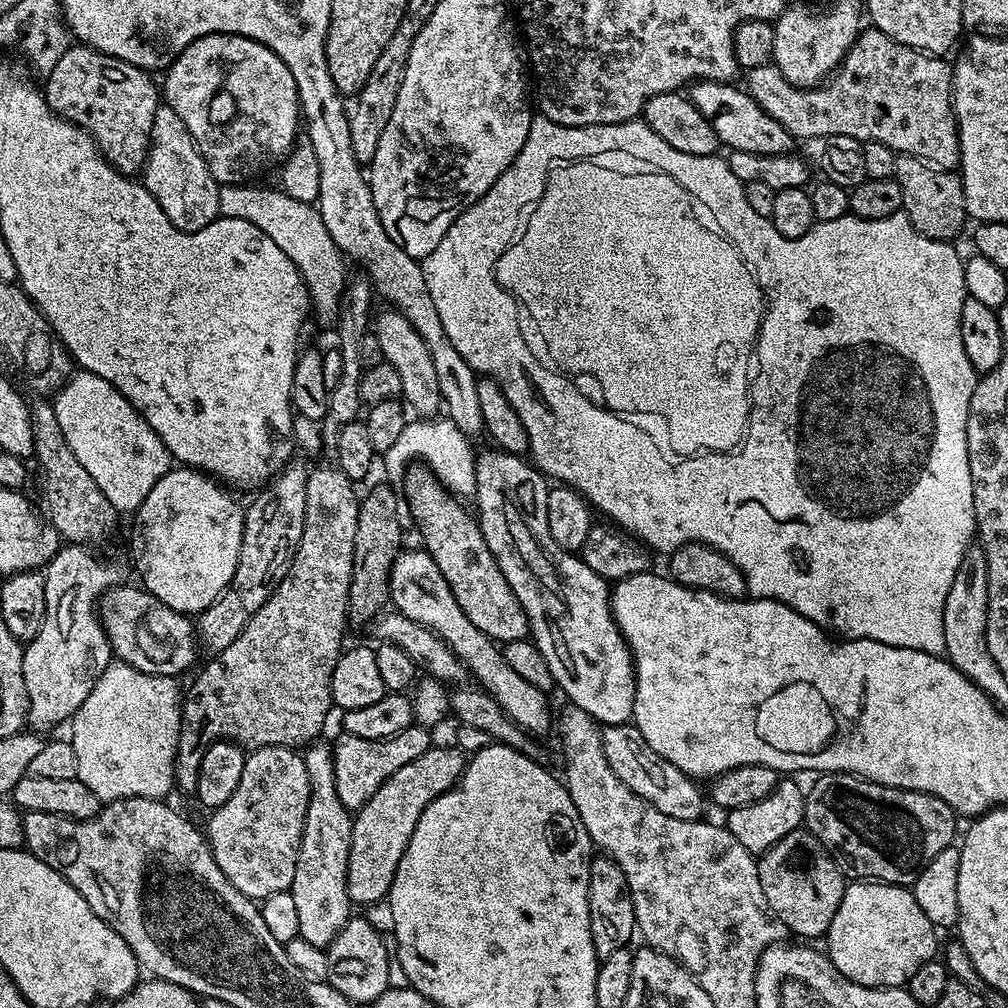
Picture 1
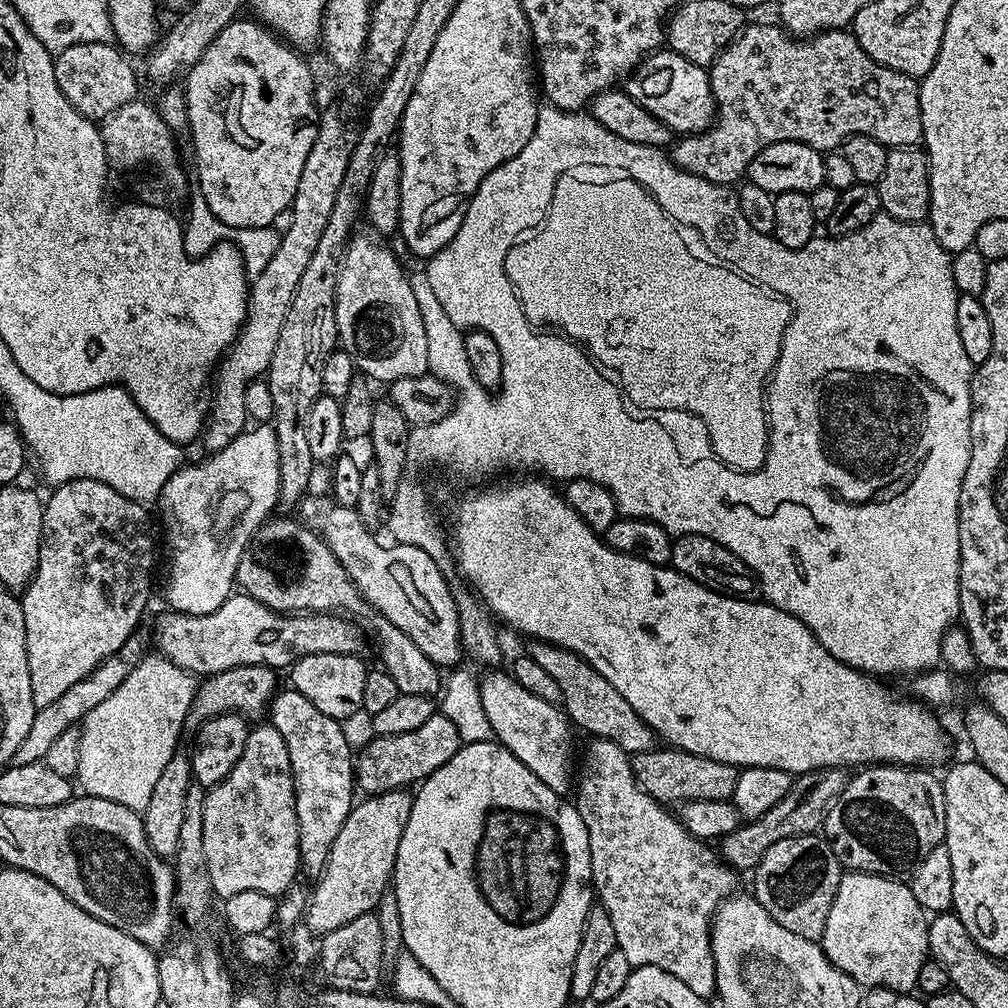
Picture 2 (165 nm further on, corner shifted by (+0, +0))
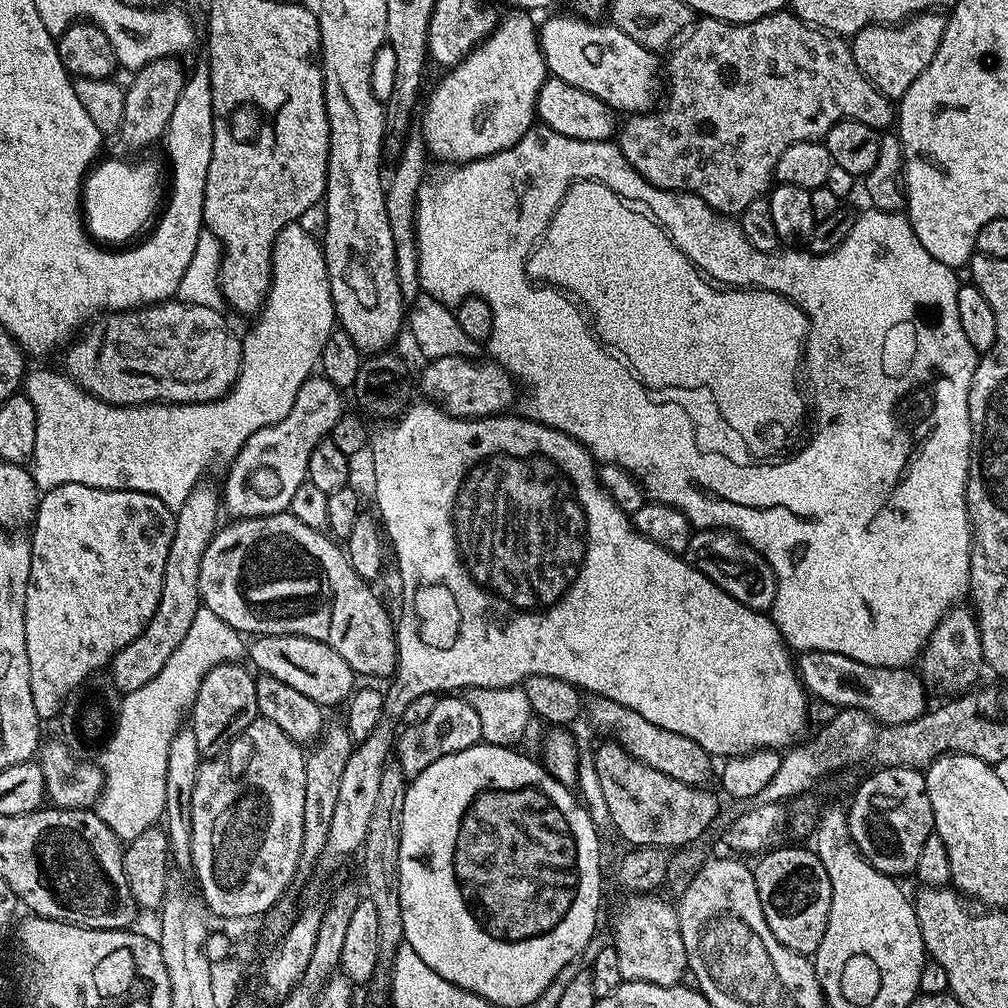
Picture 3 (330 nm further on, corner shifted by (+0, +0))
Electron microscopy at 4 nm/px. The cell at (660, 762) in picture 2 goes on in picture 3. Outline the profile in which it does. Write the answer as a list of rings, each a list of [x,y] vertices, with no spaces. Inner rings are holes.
[[[604,743],[608,744],[594,752],[598,781],[609,806],[611,827],[620,831],[621,838],[637,848],[675,850],[697,843],[720,812],[715,794],[707,792],[707,787],[678,782],[678,778],[666,778],[666,774],[650,770],[650,766],[634,759],[621,744]]]

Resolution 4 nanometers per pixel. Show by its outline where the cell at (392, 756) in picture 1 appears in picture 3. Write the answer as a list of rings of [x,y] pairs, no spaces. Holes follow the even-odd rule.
[[[460,694],[441,695],[431,714],[422,722],[409,724],[403,730],[405,732],[395,741],[394,752],[395,755],[400,755],[397,756],[398,763],[408,778],[422,774],[422,770],[426,770],[426,766],[431,766],[433,762],[438,762],[438,758],[446,758],[446,754],[458,754],[458,750],[466,750],[482,740],[478,713]]]

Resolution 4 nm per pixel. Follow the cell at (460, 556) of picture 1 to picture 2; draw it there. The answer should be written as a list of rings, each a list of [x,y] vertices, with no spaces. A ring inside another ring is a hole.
[[[532,642],[529,648],[526,648],[527,655],[538,662],[550,673],[550,678],[558,682],[564,695],[563,707],[571,723],[577,729],[579,727],[592,738],[602,740],[613,740],[623,752],[635,754],[638,752],[650,752],[654,747],[654,733],[652,727],[610,686],[606,678],[594,666],[590,666],[577,652],[571,648],[559,648],[557,644],[546,644],[543,642]],[[653,740],[653,741],[652,741]]]

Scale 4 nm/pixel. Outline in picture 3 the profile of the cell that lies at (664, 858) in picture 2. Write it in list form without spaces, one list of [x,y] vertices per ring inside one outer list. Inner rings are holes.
[[[636,894],[620,912],[616,920],[616,940],[614,947],[618,950],[618,963],[625,982],[650,982],[654,986],[674,986],[681,983],[684,972],[688,970],[686,946],[682,942],[682,934],[678,926],[678,914],[675,907],[664,900],[659,900],[656,894]]]

